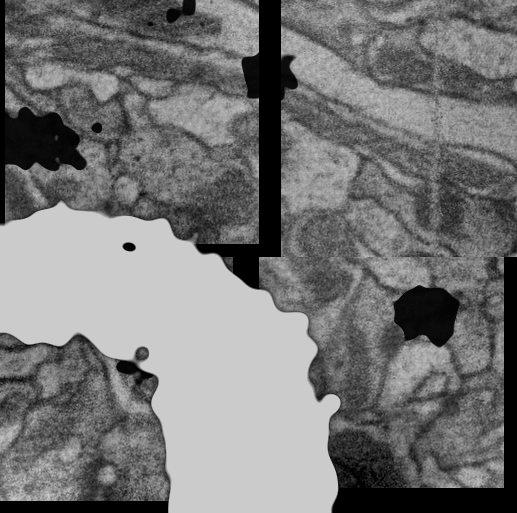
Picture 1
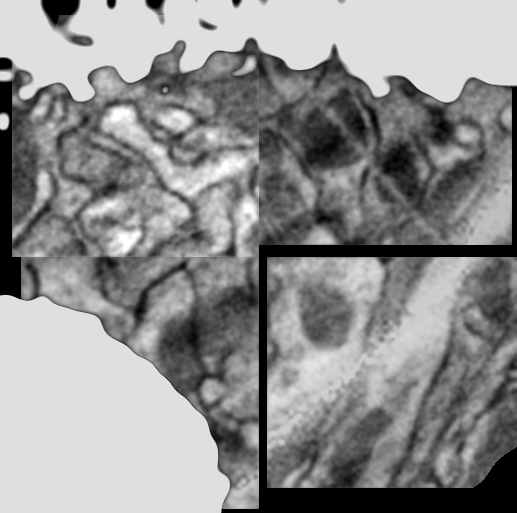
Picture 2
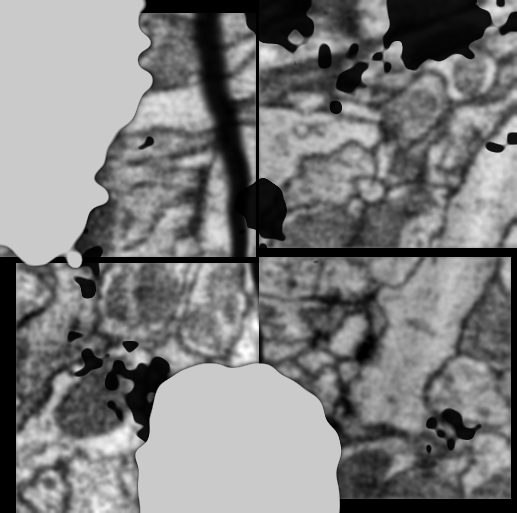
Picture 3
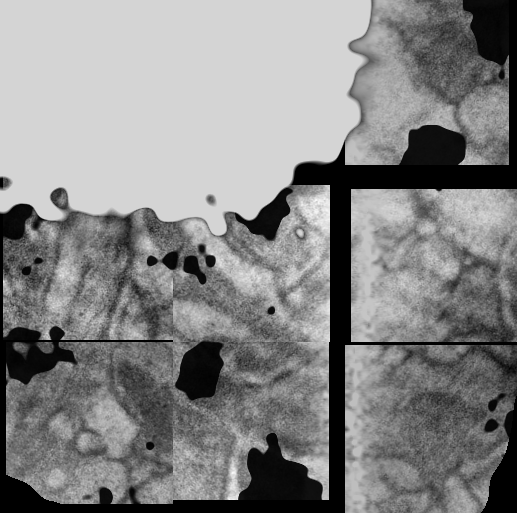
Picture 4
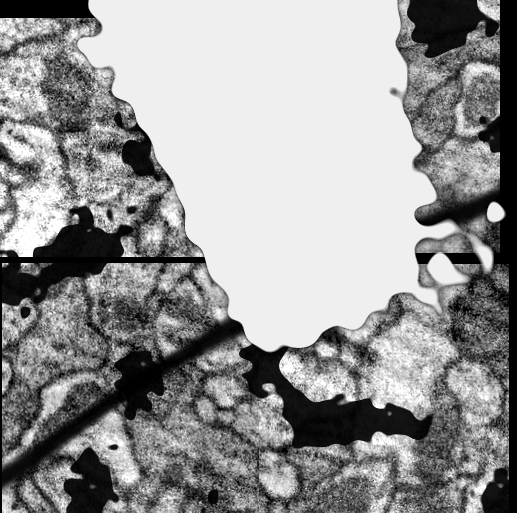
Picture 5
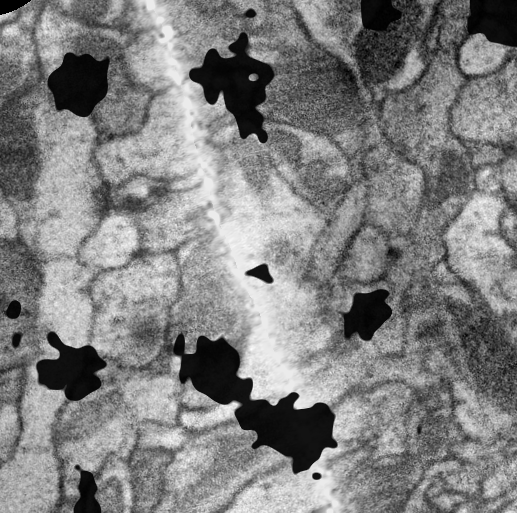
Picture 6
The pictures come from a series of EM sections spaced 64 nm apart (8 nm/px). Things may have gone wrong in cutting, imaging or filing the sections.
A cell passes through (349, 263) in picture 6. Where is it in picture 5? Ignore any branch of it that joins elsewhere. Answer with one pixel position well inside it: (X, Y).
(152, 234)

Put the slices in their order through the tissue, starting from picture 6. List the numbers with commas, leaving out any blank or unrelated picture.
6, 5, 4, 3, 2, 1

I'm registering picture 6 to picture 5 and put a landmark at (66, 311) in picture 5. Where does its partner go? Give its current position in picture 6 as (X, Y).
(428, 142)

